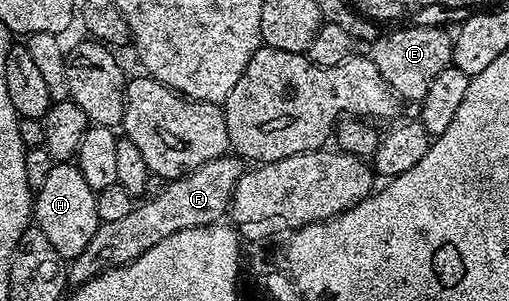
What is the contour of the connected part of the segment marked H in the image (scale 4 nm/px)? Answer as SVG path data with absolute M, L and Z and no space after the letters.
M53 163L46 182L34 192L34 224L46 234L50 246L58 250L65 261L75 260L82 250L86 250L90 238L94 238L96 227L100 225L96 191L86 183L86 178L77 170L75 163Z

